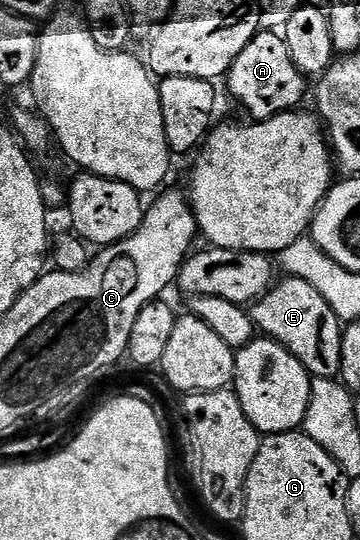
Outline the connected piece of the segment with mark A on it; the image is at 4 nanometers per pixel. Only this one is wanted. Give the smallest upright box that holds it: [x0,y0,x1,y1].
[228,29,307,120]

